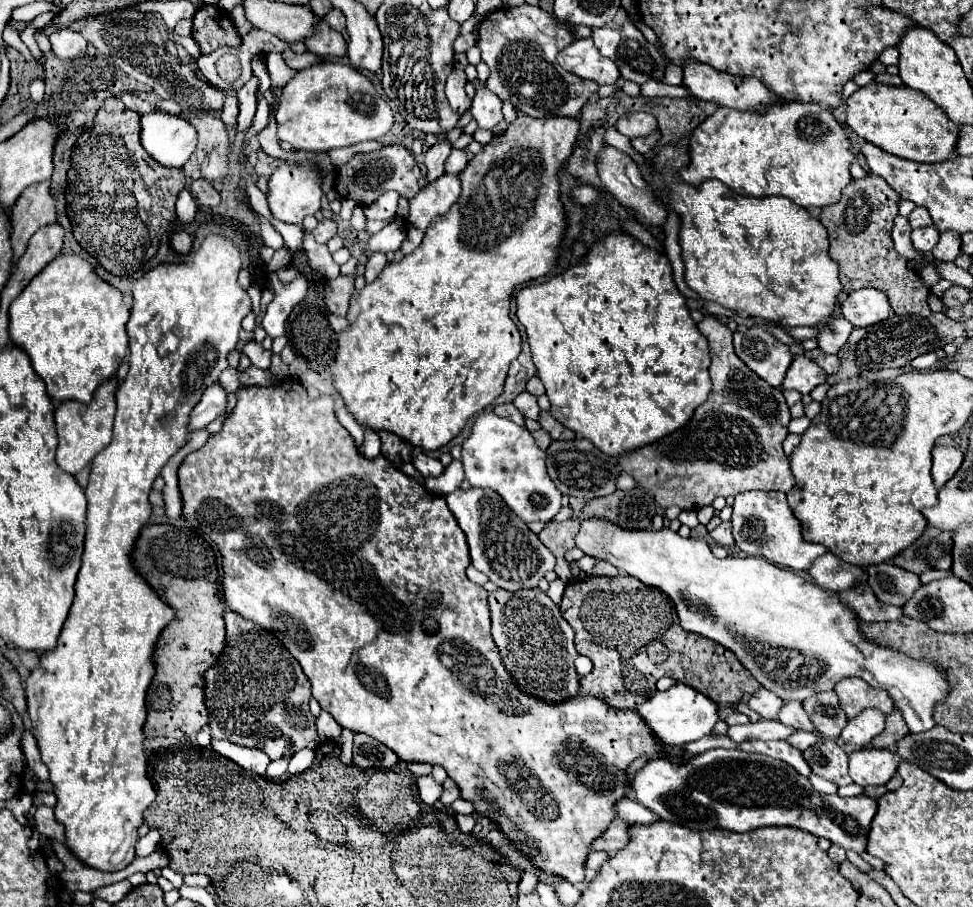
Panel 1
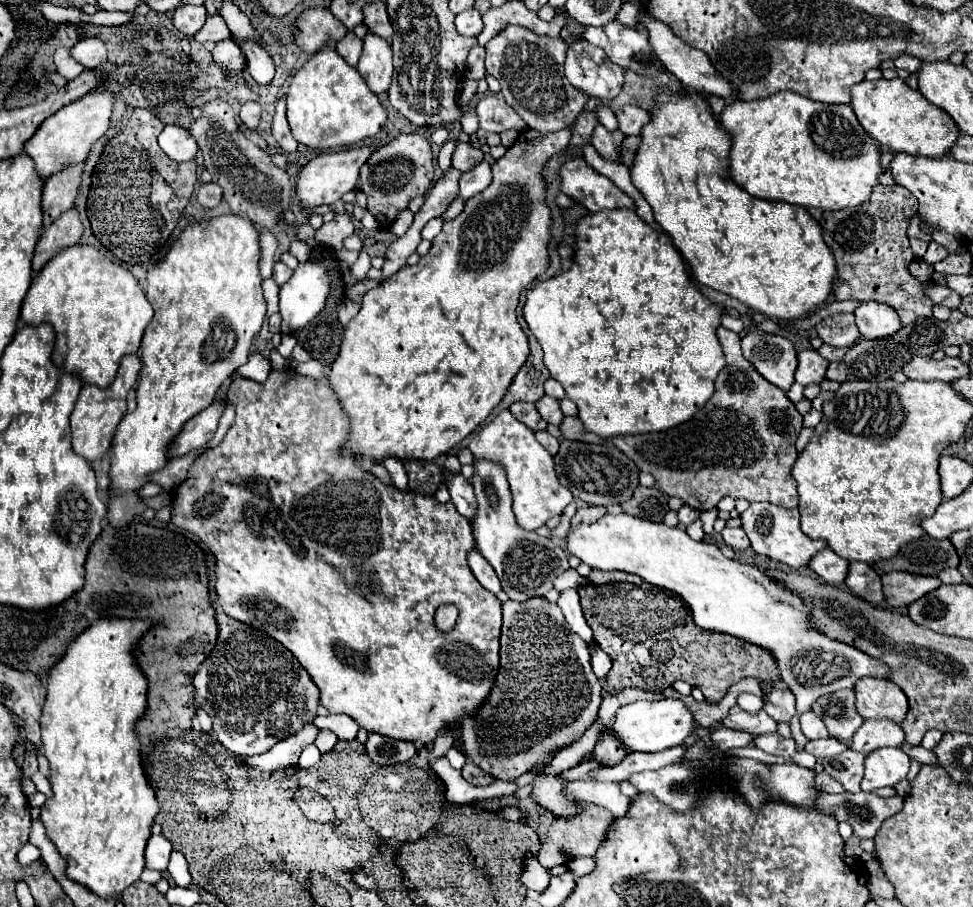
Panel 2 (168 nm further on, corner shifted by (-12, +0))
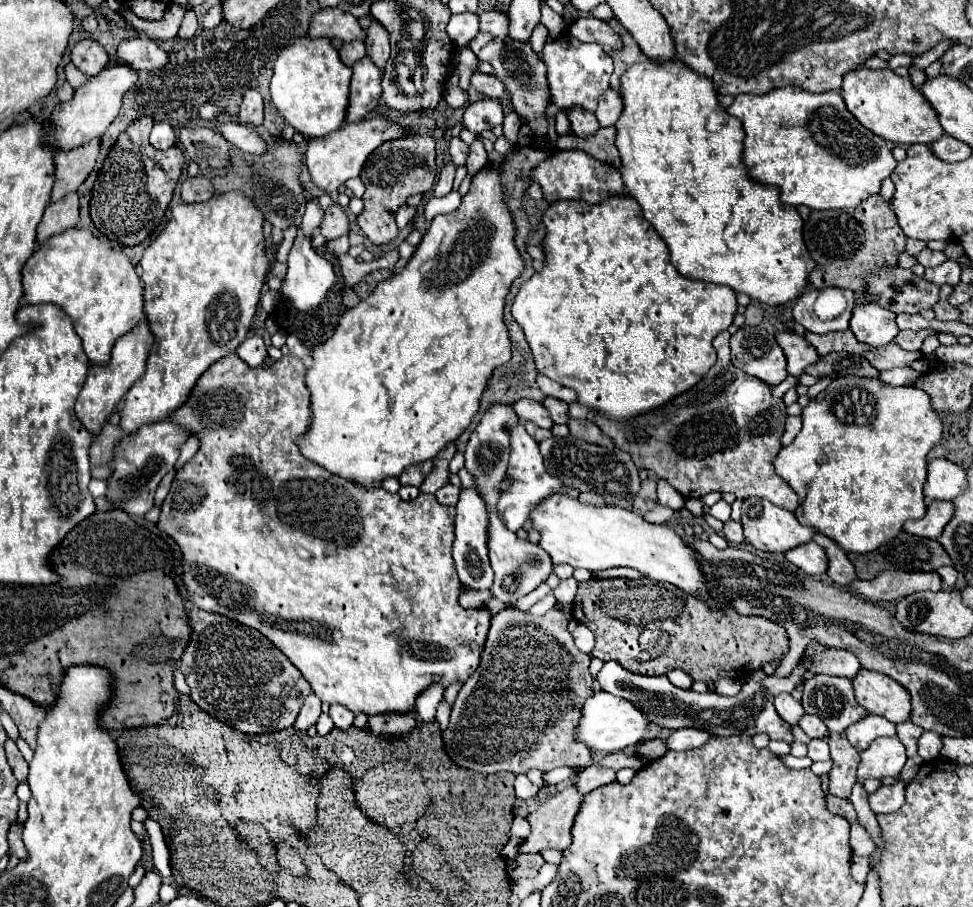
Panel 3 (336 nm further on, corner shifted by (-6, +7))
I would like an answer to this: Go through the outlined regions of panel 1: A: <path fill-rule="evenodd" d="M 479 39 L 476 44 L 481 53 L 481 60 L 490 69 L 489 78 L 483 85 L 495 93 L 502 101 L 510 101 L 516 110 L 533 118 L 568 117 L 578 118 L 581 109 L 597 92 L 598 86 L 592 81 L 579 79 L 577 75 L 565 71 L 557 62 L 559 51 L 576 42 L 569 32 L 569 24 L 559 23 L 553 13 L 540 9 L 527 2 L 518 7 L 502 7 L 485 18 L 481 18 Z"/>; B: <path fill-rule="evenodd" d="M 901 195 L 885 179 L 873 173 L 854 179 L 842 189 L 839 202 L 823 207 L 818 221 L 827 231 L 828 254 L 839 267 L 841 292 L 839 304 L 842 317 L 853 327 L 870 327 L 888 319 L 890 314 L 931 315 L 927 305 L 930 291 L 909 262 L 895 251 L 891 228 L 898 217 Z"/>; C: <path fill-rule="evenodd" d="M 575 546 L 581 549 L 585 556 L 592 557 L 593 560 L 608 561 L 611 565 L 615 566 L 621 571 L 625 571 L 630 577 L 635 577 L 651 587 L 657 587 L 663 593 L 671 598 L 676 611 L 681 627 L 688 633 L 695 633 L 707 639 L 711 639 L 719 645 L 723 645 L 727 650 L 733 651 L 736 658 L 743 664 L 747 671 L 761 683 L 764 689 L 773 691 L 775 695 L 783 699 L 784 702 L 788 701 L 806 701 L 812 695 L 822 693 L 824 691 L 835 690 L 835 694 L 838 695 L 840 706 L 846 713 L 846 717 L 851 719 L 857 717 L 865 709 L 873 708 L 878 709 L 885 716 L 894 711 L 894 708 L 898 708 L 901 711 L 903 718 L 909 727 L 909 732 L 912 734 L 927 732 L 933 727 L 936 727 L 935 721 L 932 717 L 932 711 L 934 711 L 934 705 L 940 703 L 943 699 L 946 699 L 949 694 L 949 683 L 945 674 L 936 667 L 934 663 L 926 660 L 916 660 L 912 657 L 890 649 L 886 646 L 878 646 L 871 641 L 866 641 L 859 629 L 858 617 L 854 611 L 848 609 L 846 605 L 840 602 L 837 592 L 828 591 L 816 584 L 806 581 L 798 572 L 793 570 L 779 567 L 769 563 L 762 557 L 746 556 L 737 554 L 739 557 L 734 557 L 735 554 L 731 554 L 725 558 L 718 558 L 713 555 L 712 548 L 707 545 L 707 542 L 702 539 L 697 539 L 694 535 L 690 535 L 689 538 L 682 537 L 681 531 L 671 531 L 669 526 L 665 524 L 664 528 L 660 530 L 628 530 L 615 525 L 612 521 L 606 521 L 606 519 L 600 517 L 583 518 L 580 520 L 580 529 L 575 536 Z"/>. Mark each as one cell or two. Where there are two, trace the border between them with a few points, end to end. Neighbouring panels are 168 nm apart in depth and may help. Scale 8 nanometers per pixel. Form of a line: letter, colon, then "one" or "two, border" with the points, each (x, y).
A: one
B: two, border (839, 299), (859, 288), (877, 288), (886, 296), (893, 312)
C: two, border (834, 689), (842, 678), (858, 676), (868, 684), (886, 690), (894, 707)

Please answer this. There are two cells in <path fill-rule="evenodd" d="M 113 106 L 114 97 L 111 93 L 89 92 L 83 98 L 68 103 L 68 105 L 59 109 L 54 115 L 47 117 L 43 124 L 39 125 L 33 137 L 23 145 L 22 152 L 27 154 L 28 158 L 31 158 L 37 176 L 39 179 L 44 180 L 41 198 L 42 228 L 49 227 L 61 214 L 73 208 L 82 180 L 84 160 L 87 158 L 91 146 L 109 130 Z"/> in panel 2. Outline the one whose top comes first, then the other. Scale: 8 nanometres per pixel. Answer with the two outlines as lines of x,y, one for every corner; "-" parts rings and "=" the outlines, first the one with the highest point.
89,92
88,95
68,103
39,125
31,139
23,145
24,154
31,158
39,179
47,179
56,171
80,165
87,158
91,146
109,130
114,97
107,92
=
84,163
70,165
44,179
42,187
42,228
49,227
61,214
73,208
82,180

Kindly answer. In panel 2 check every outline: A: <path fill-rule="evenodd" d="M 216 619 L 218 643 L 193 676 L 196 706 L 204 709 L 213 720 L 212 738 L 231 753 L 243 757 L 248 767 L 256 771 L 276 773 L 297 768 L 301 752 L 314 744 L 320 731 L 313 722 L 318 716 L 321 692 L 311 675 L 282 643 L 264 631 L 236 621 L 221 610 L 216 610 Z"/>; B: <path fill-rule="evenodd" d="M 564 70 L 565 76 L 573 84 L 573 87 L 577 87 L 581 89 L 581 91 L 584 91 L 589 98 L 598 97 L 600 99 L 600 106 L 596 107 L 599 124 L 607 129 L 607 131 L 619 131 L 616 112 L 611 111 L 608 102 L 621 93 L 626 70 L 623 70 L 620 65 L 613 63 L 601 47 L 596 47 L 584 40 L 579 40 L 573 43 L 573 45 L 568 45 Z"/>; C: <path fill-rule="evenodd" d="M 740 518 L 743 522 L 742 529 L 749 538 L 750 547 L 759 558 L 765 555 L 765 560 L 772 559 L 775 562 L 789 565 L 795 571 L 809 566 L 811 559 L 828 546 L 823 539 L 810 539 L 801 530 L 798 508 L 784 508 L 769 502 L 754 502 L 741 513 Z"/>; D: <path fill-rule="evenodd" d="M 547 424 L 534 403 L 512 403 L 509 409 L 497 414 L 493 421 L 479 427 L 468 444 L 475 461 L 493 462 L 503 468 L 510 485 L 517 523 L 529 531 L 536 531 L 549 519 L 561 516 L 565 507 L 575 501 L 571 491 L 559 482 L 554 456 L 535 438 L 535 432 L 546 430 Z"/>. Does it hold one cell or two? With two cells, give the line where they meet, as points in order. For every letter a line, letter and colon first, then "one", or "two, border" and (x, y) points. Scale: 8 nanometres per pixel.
A: two, border (312, 723), (307, 724), (296, 733), (288, 735), (262, 752), (243, 757)
B: one
C: one
D: two, border (509, 409), (512, 414), (534, 432)

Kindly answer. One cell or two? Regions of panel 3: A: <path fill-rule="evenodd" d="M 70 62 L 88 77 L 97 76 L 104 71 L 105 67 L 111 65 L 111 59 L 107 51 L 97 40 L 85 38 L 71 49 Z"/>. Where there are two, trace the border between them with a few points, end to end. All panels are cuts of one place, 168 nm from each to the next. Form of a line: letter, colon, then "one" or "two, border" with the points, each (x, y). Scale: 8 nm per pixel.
A: one

